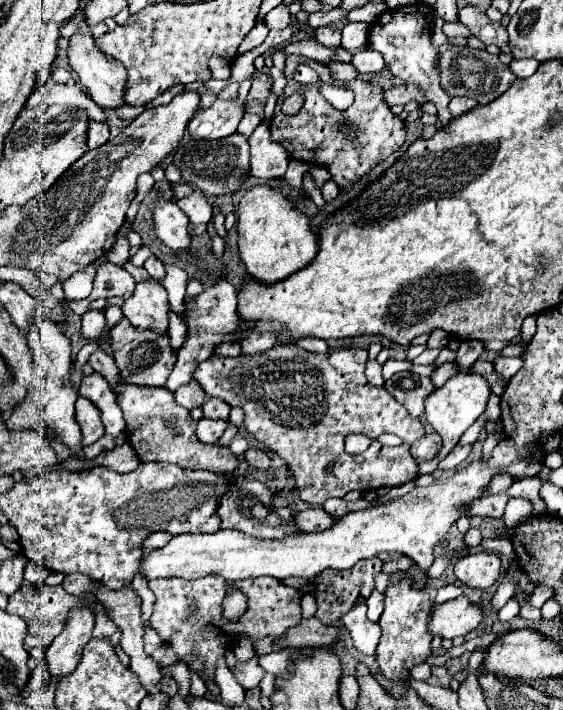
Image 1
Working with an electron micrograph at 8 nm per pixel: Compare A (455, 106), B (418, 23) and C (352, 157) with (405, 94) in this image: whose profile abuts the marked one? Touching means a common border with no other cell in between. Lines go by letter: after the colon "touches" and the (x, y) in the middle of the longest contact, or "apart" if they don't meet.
A: apart
B: touches (418, 90)
C: touches (384, 99)

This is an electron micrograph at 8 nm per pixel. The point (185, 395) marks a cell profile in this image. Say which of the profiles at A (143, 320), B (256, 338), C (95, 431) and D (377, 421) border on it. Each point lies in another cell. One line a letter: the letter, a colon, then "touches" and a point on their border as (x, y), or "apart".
A: apart
B: apart
C: apart
D: touches (201, 387)

